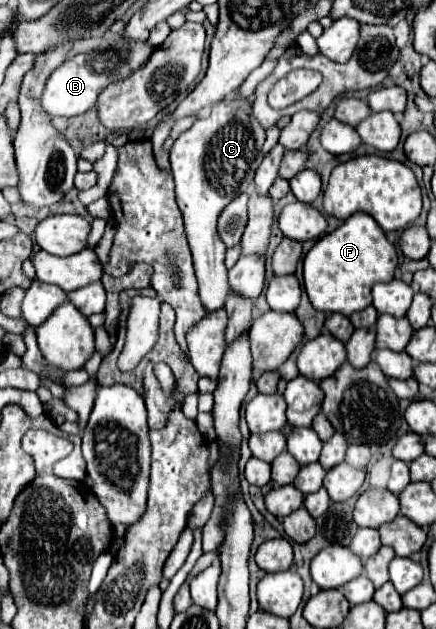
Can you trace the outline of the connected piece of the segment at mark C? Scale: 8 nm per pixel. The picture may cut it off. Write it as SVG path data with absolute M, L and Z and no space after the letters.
M225 99L219 101L209 117L201 117L195 121L187 131L183 131L177 141L171 147L171 173L175 179L175 197L177 205L185 219L185 233L189 239L189 247L193 253L193 265L199 281L199 297L207 313L213 313L225 305L225 299L229 295L229 281L227 281L227 267L225 267L225 243L219 239L217 233L217 219L221 211L243 191L247 191L249 183L255 177L255 169L263 161L263 147L265 143L265 129L259 125L259 121L251 115L251 103L249 99Z

